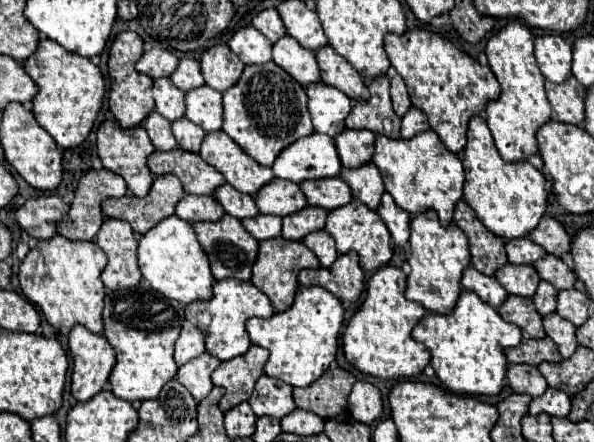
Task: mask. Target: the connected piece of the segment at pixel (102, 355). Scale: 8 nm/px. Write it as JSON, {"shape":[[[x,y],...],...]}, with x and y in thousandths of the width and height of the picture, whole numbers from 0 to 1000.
{"shape":[[[126,738],[116,751],[116,792],[120,792],[120,805],[123,805],[120,891],[133,910],[146,910],[160,891],[177,882],[177,873],[184,864],[187,833],[194,828],[194,792],[190,792],[190,783],[180,774],[180,765],[173,756],[157,756],[146,742],[140,742],[140,738]]]}

